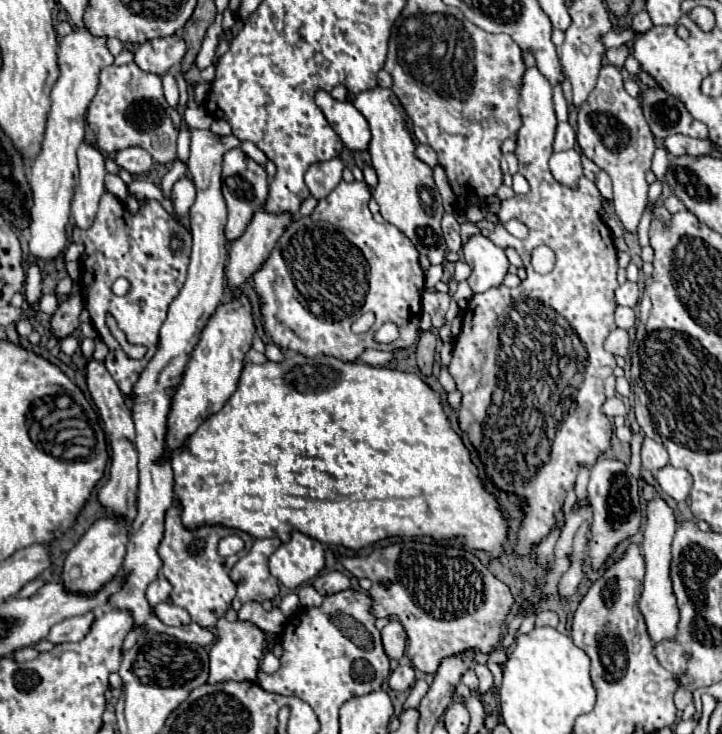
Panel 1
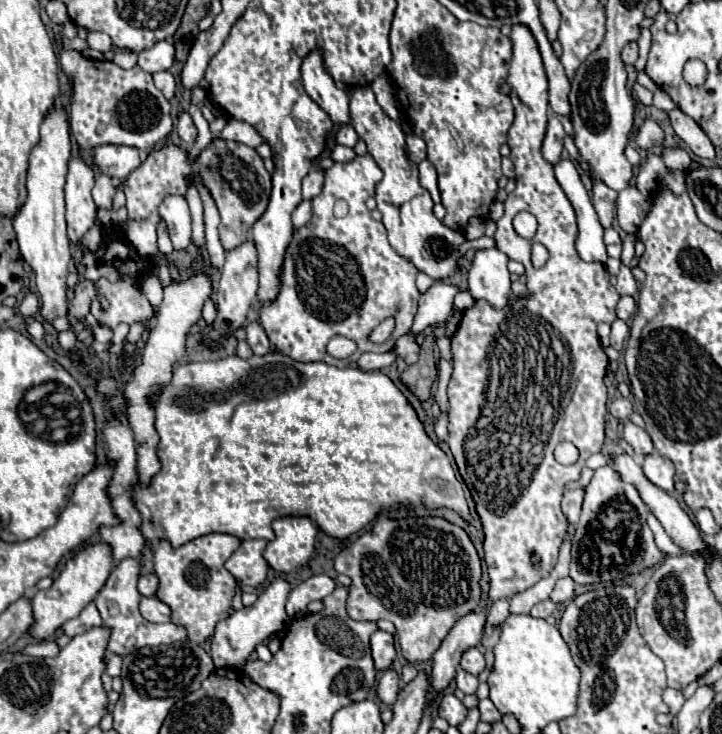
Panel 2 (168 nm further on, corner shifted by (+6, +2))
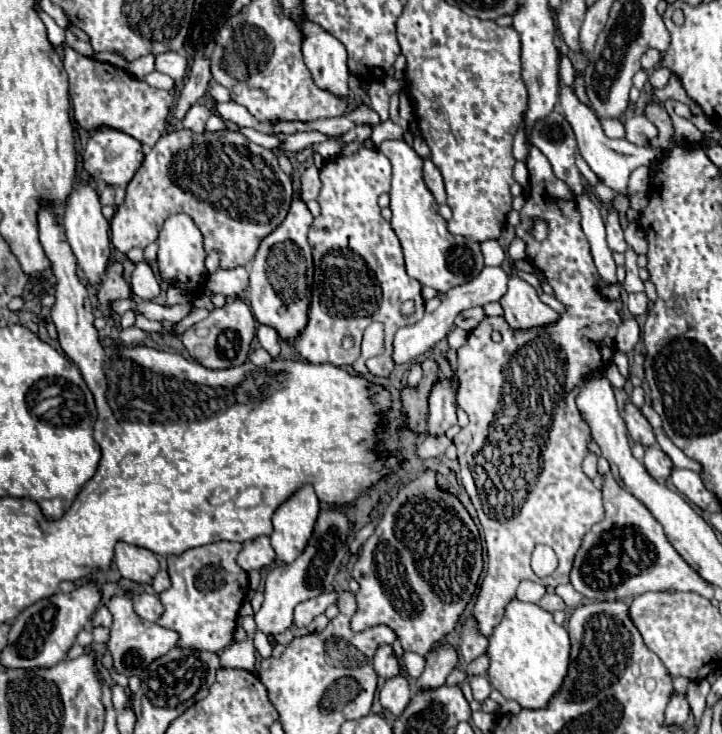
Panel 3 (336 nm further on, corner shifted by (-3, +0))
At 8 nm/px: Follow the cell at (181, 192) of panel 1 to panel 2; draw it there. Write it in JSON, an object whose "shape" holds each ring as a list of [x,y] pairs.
{"shape":[[[166,196],[158,208],[158,214],[166,220],[170,240],[176,250],[184,250],[190,240],[190,212],[188,212],[188,202],[184,196]]]}

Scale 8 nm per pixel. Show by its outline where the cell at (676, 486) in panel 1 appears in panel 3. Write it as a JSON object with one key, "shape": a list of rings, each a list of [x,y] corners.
{"shape":[[[649,446],[645,448],[645,458],[643,458],[643,464],[647,468],[647,472],[659,480],[659,482],[667,482],[669,480],[669,474],[671,474],[671,460],[669,456],[659,448],[659,446]]]}

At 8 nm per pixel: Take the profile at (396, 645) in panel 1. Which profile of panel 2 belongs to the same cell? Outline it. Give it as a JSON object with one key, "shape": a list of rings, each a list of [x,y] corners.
{"shape":[[[376,630],[370,638],[370,648],[372,648],[372,658],[376,664],[376,670],[388,670],[396,658],[394,636],[384,630]]]}

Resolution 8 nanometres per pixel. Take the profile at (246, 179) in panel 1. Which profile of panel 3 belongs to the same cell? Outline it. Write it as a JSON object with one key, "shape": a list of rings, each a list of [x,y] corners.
{"shape":[[[173,130],[165,134],[143,158],[139,170],[127,186],[125,202],[117,208],[111,220],[111,242],[117,250],[129,252],[133,246],[145,248],[157,240],[163,222],[171,214],[187,214],[193,218],[195,226],[201,230],[205,238],[205,252],[217,250],[221,254],[219,264],[225,270],[247,266],[261,240],[271,234],[287,216],[293,198],[293,182],[291,176],[285,174],[279,166],[277,154],[267,150],[251,140],[247,140],[237,130],[221,130],[221,132],[191,132],[191,130]]]}

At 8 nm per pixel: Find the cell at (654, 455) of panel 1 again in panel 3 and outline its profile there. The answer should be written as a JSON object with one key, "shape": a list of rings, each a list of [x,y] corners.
{"shape":[[[631,400],[625,402],[625,414],[623,414],[623,418],[625,418],[627,430],[629,430],[629,434],[631,434],[631,438],[633,438],[635,442],[643,444],[645,448],[657,444],[651,424],[647,422],[647,418],[641,414],[641,410],[639,410]]]}

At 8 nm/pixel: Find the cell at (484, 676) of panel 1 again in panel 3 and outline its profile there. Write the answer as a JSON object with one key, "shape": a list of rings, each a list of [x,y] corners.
{"shape":[[[469,616],[461,626],[461,654],[463,654],[465,662],[471,662],[473,658],[483,656],[485,646],[487,646],[487,638],[479,632],[477,620],[473,616]]]}

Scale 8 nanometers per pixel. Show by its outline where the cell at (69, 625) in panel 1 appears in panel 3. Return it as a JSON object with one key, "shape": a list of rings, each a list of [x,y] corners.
{"shape":[[[101,604],[93,616],[93,624],[95,626],[105,626],[105,628],[111,628],[111,612],[105,604]]]}

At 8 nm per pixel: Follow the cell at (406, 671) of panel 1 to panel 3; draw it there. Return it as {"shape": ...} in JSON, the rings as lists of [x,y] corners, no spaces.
{"shape":[[[403,676],[387,680],[379,692],[381,706],[395,716],[401,714],[401,710],[405,710],[405,706],[409,704],[409,698],[411,698],[411,690]]]}

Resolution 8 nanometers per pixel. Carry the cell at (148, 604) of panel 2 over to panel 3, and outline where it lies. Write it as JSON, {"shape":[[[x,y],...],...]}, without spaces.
{"shape":[[[141,592],[133,596],[133,610],[137,616],[141,616],[143,620],[155,622],[161,614],[163,614],[163,606],[157,598],[157,594],[149,594],[149,592]]]}

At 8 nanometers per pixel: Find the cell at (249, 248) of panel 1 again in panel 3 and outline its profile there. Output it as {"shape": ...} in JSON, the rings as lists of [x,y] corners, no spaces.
{"shape":[[[237,298],[227,302],[225,308],[221,310],[211,310],[211,314],[205,320],[187,328],[183,334],[179,334],[179,338],[187,348],[189,356],[201,362],[201,366],[211,370],[223,370],[223,368],[241,366],[247,360],[251,340],[255,338],[255,326],[257,326],[257,320],[253,318],[249,304]]]}

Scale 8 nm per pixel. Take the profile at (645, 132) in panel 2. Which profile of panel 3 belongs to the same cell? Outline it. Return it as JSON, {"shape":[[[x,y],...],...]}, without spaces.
{"shape":[[[631,116],[625,120],[625,136],[629,142],[643,146],[649,138],[653,138],[657,130],[653,130],[653,124],[645,116]]]}

